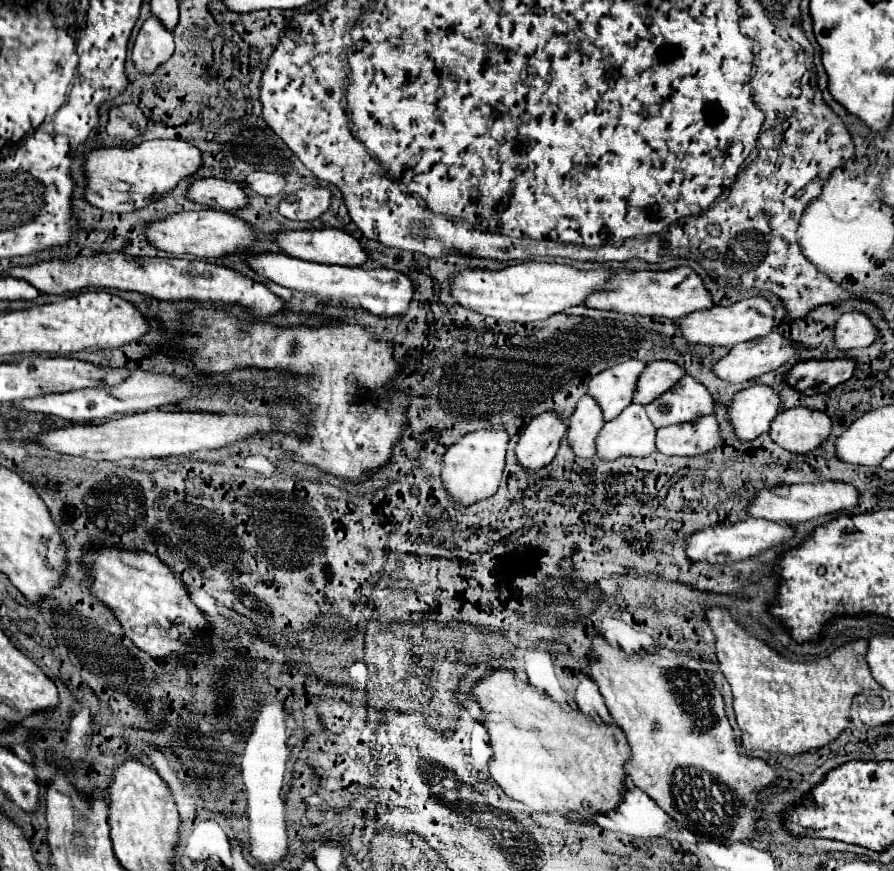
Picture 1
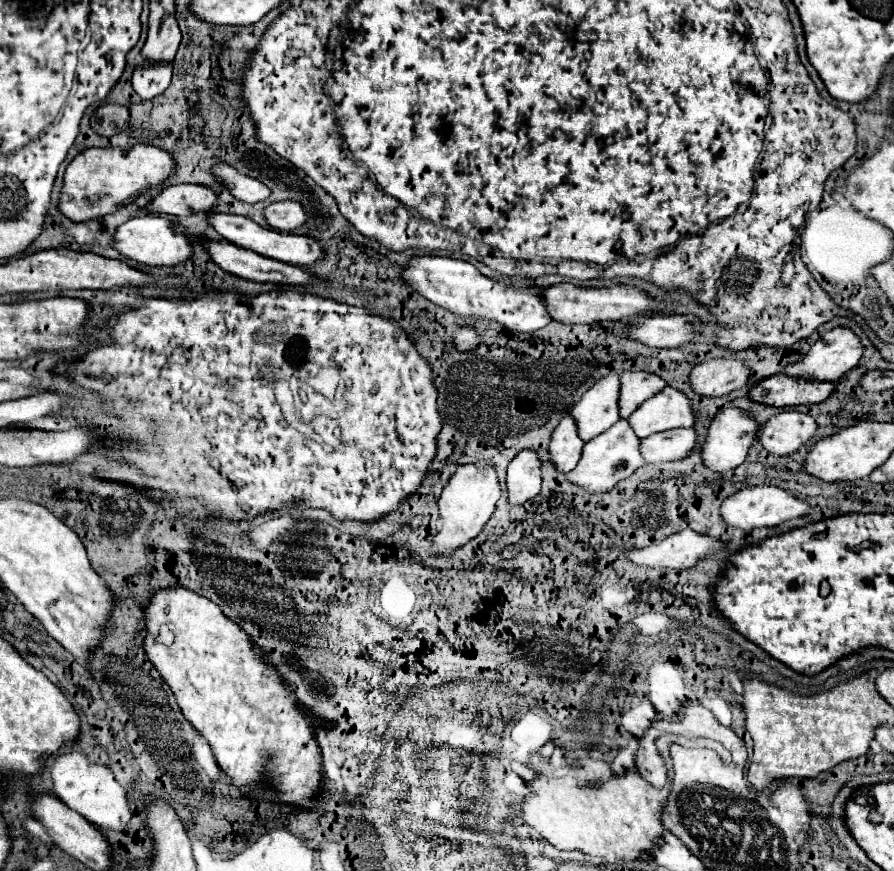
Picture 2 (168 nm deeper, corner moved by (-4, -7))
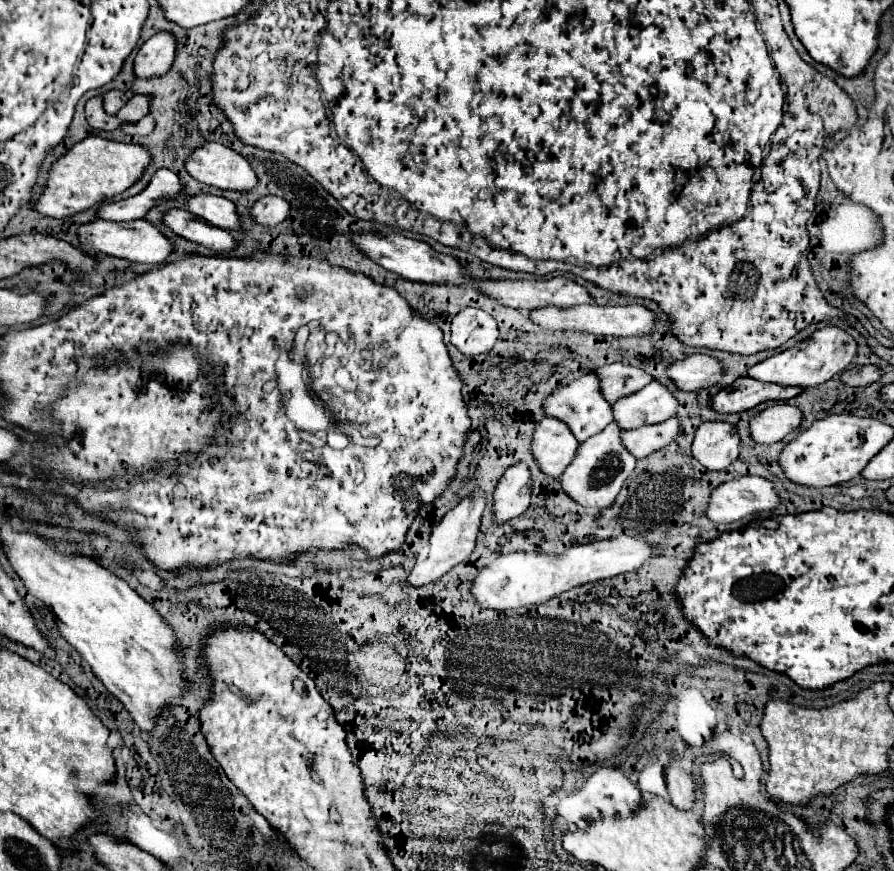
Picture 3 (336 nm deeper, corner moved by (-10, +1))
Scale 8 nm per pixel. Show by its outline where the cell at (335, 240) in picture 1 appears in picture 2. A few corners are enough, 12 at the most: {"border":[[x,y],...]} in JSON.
{"border":[[212,212],[208,224],[228,242],[308,266],[324,256],[308,236]]}

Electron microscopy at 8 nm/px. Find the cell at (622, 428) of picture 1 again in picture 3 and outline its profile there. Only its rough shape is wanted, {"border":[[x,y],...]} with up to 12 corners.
{"border":[[612,422],[580,444],[562,488],[582,506],[614,502],[636,458]]}

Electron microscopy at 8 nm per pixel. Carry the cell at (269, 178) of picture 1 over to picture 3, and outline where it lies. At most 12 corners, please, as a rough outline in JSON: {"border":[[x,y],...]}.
{"border":[[218,142],[196,148],[186,170],[198,182],[248,192],[248,160]]}

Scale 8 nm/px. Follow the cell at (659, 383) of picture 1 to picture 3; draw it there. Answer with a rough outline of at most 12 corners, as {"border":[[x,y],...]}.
{"border":[[622,362],[596,368],[610,404],[654,380]]}

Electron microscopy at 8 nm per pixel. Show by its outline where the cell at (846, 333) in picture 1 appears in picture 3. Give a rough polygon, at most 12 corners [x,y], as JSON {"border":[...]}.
{"border":[[838,326],[758,362],[748,376],[818,386],[850,368],[856,340]]}

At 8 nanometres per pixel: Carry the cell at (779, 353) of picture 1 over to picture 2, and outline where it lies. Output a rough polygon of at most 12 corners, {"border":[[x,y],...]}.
{"border":[[704,360],[690,372],[700,396],[724,396],[746,386],[742,360]]}

